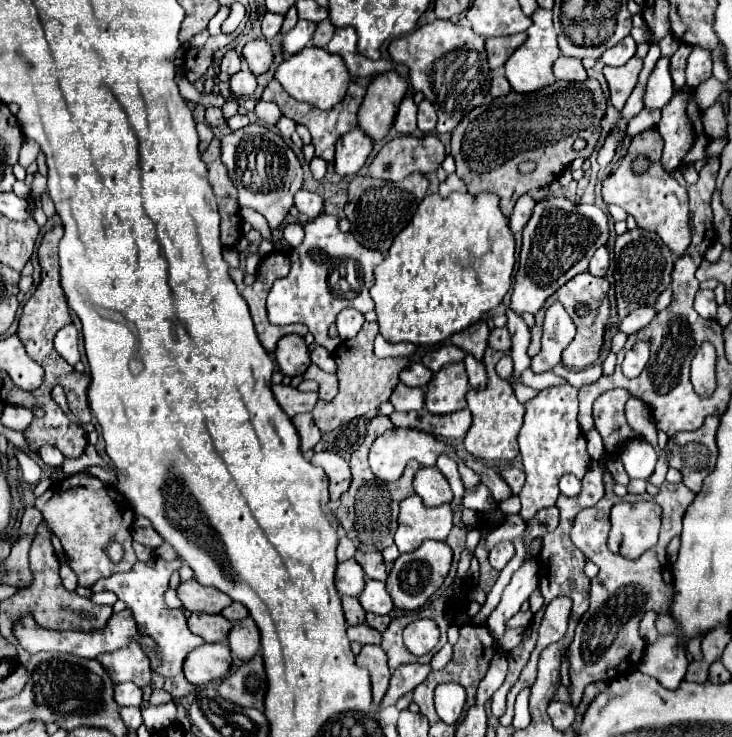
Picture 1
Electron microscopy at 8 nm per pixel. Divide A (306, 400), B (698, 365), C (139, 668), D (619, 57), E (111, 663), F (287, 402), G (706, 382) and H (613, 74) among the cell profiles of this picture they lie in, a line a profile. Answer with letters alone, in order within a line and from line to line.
A F
B G
C E
D
H

